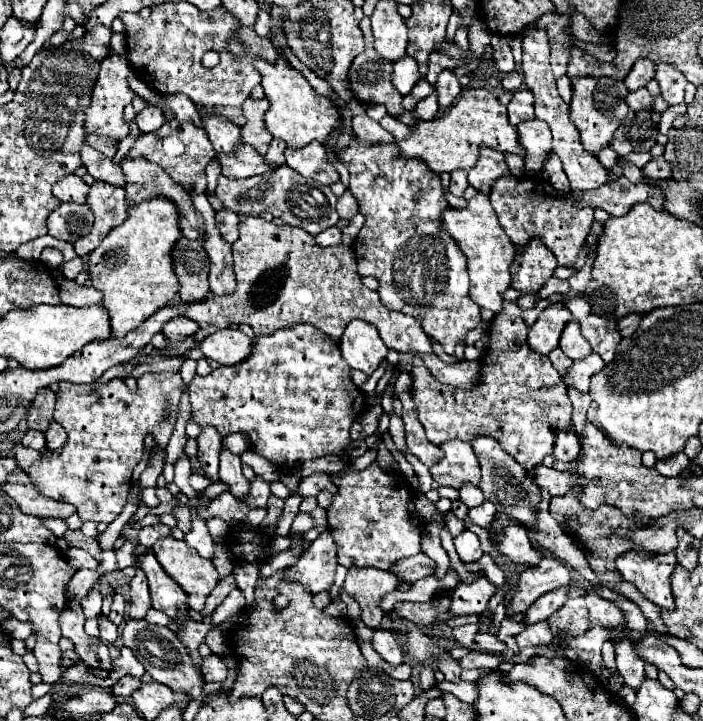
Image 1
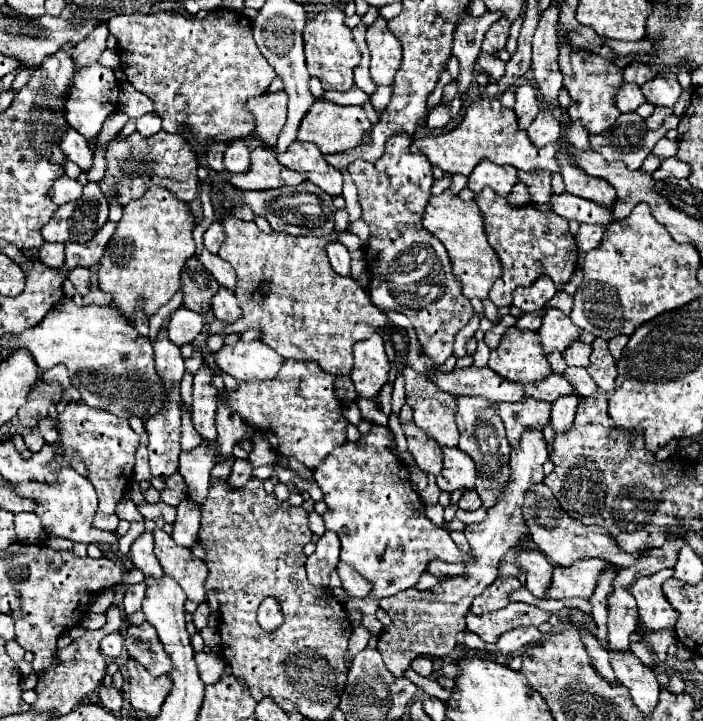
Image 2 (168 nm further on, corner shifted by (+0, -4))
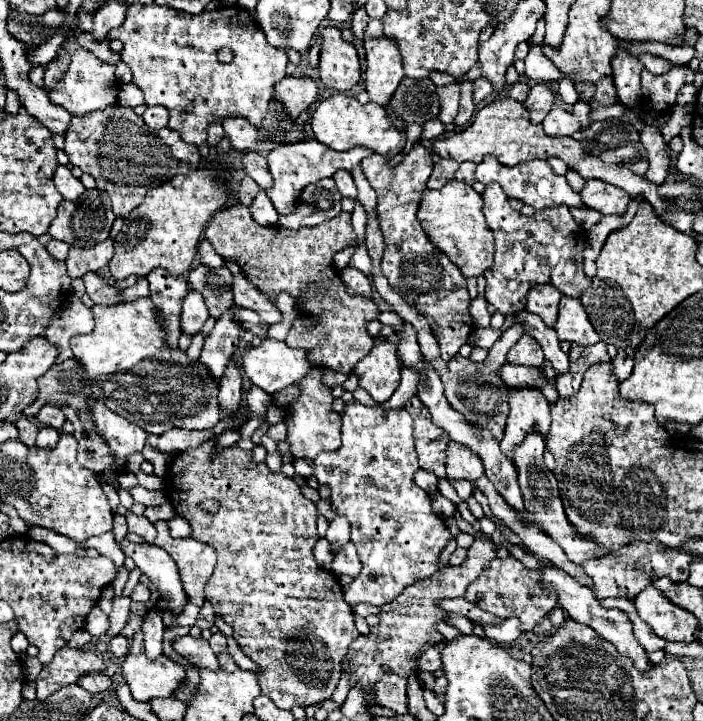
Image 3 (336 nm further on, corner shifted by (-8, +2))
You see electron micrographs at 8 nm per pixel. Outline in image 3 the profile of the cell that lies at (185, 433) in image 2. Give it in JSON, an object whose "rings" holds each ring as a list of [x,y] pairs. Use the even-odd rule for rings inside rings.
{"rings":[[[137,299],[113,307],[93,307],[95,315],[95,329],[89,335],[75,335],[71,339],[73,355],[83,363],[91,383],[93,397],[103,401],[113,413],[125,417],[129,423],[145,429],[153,435],[163,435],[165,431],[177,427],[177,429],[189,429],[189,431],[201,431],[211,429],[221,419],[219,409],[219,381],[205,369],[205,365],[197,359],[191,361],[185,351],[171,349],[165,339],[165,331],[161,329],[161,321],[157,319],[157,307],[147,299]]]}

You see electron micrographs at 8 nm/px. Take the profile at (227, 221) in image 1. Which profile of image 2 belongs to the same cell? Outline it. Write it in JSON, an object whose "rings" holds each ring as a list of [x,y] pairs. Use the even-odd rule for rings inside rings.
{"rings":[[[213,221],[213,225],[203,235],[203,241],[205,241],[205,247],[211,253],[217,253],[219,251],[219,247],[225,243],[225,229],[223,229],[221,221]]]}

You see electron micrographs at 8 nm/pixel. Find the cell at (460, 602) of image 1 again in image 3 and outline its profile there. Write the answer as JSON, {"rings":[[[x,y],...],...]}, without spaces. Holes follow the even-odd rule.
{"rings":[[[511,555],[505,559],[495,557],[493,561],[489,561],[489,565],[481,571],[481,575],[465,591],[465,599],[475,603],[487,613],[493,613],[495,617],[501,619],[517,617],[521,621],[523,633],[533,631],[533,627],[543,617],[547,617],[549,611],[557,605],[557,593],[543,585],[541,569],[527,569],[521,561],[517,561]]]}

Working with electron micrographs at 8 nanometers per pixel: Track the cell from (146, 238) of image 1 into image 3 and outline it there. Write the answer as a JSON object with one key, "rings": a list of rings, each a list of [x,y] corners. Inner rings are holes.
{"rings":[[[195,169],[191,175],[175,175],[163,185],[149,189],[143,203],[125,217],[123,229],[115,239],[115,255],[109,261],[115,281],[129,275],[149,275],[155,267],[163,267],[171,275],[185,275],[191,269],[205,225],[215,211],[223,209],[231,193],[211,173],[211,169]]]}

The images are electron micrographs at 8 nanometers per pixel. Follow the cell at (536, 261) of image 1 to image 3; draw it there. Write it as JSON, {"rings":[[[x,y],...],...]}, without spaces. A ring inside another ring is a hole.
{"rings":[[[535,285],[527,297],[527,311],[537,313],[545,325],[553,327],[557,321],[557,307],[559,307],[561,293],[551,285]]]}

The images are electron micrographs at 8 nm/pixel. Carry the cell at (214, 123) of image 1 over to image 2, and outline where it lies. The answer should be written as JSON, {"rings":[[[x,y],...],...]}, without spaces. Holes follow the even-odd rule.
{"rings":[[[231,141],[229,147],[223,153],[225,169],[231,173],[241,173],[249,169],[249,147],[245,147],[245,141]]]}

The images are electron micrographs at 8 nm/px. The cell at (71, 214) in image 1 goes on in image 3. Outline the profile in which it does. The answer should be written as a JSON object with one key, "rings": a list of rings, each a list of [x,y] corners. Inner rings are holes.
{"rings":[[[89,189],[77,201],[61,201],[61,205],[57,209],[57,217],[53,219],[53,223],[49,227],[49,235],[53,239],[61,239],[75,247],[91,249],[109,237],[113,221],[115,221],[115,215],[109,205],[109,195],[101,193],[99,189]]]}

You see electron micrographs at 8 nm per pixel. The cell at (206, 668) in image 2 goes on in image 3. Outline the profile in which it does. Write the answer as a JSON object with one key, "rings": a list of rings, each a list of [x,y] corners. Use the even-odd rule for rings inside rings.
{"rings":[[[191,635],[185,637],[175,637],[173,649],[185,657],[189,663],[195,667],[207,667],[207,669],[217,669],[217,659],[211,649],[211,645],[205,639],[195,639]]]}

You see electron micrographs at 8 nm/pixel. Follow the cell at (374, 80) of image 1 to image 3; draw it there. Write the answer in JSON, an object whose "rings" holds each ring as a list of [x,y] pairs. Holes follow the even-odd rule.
{"rings":[[[357,7],[355,13],[353,13],[353,19],[351,19],[351,29],[355,33],[355,39],[363,41],[363,31],[365,31],[367,23],[369,23],[369,15],[365,13],[363,7]]]}

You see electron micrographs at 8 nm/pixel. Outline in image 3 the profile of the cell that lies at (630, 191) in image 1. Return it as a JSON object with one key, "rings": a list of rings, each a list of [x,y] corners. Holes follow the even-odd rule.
{"rings":[[[485,157],[485,161],[481,161],[477,165],[477,171],[475,171],[475,179],[483,185],[487,183],[499,183],[503,187],[503,191],[507,193],[507,197],[515,197],[519,201],[523,201],[525,205],[531,205],[535,211],[541,211],[541,209],[547,209],[547,207],[557,207],[557,205],[567,205],[567,207],[583,207],[583,201],[579,197],[579,193],[575,193],[569,183],[565,181],[565,177],[561,175],[555,175],[549,167],[547,161],[527,161],[527,163],[521,163],[517,167],[507,167],[507,165],[501,165],[495,157]]]}

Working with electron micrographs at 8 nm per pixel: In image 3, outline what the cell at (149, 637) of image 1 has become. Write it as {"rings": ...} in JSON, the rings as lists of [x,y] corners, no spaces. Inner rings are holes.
{"rings":[[[151,609],[145,617],[143,617],[143,635],[145,635],[145,651],[149,657],[159,657],[163,655],[163,631],[165,631],[165,623],[163,623],[163,615],[161,609]]]}

